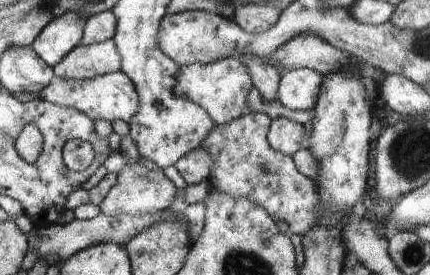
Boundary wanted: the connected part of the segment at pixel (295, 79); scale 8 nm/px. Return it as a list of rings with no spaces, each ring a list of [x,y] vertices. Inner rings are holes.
[[[297,68],[281,75],[279,102],[290,110],[315,110],[324,76],[311,68]]]

